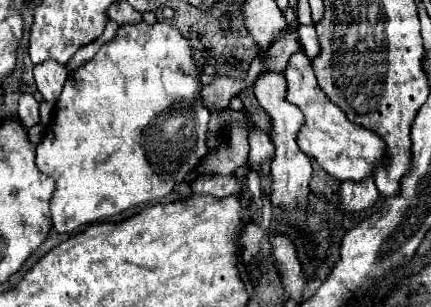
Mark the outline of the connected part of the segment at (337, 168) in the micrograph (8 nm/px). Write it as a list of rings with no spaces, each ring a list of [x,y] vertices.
[[[303,51],[291,55],[283,75],[287,81],[287,101],[303,109],[305,117],[305,123],[297,135],[299,149],[305,155],[313,157],[321,165],[321,169],[325,169],[337,181],[361,181],[363,177],[371,175],[377,161],[385,157],[385,143],[379,139],[379,135],[363,127],[355,127],[355,123],[347,121],[343,111],[327,99],[327,95],[317,85],[311,59]]]

